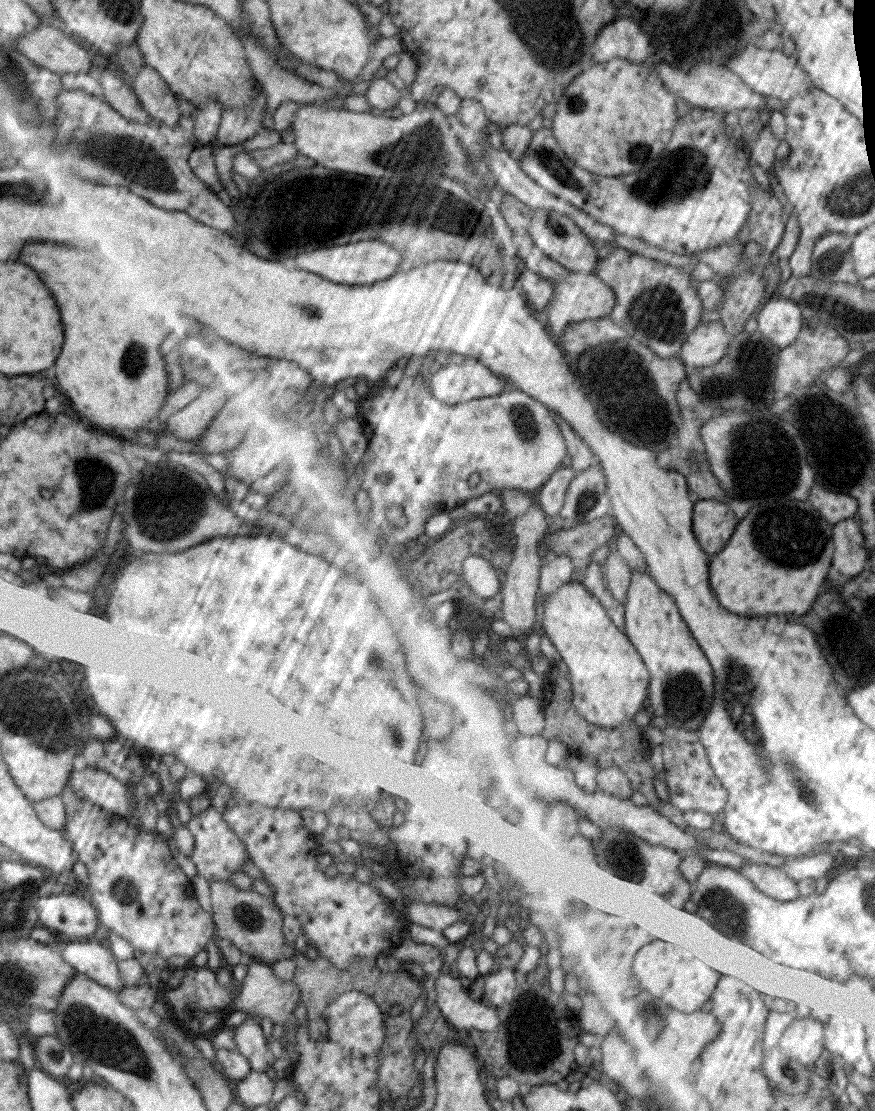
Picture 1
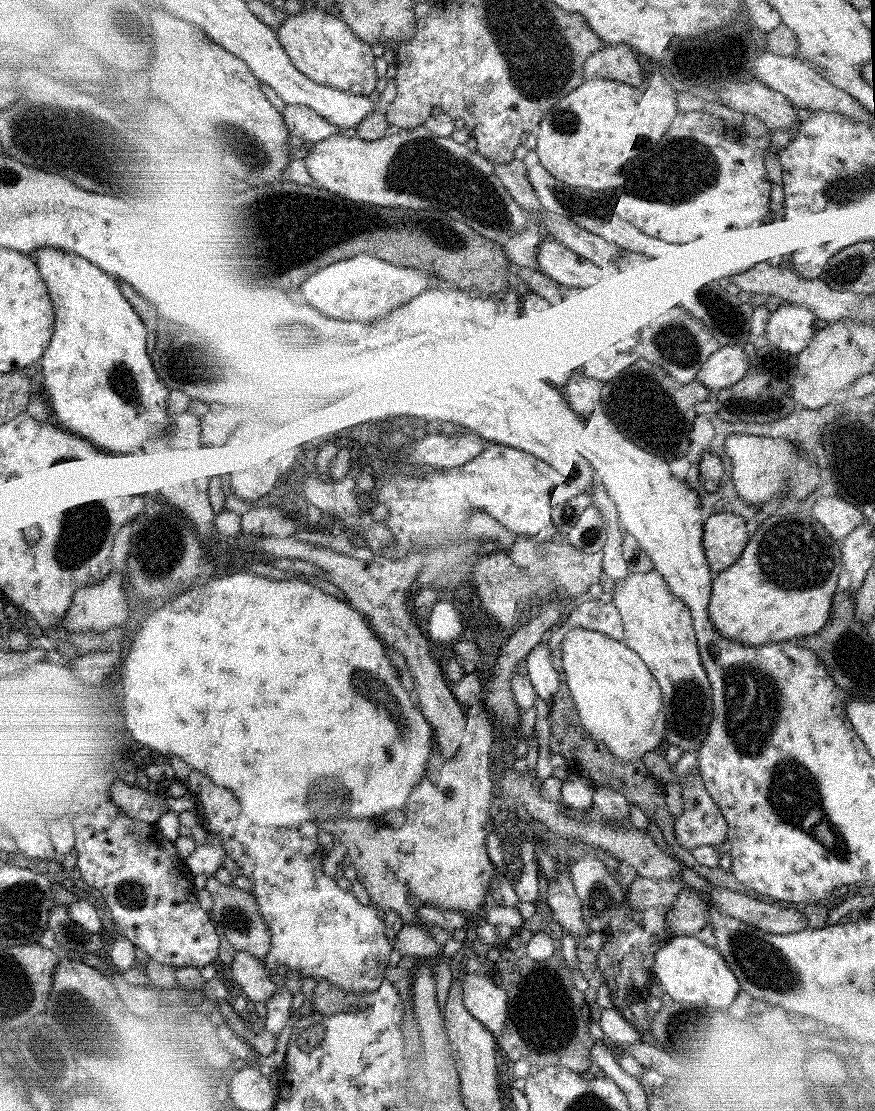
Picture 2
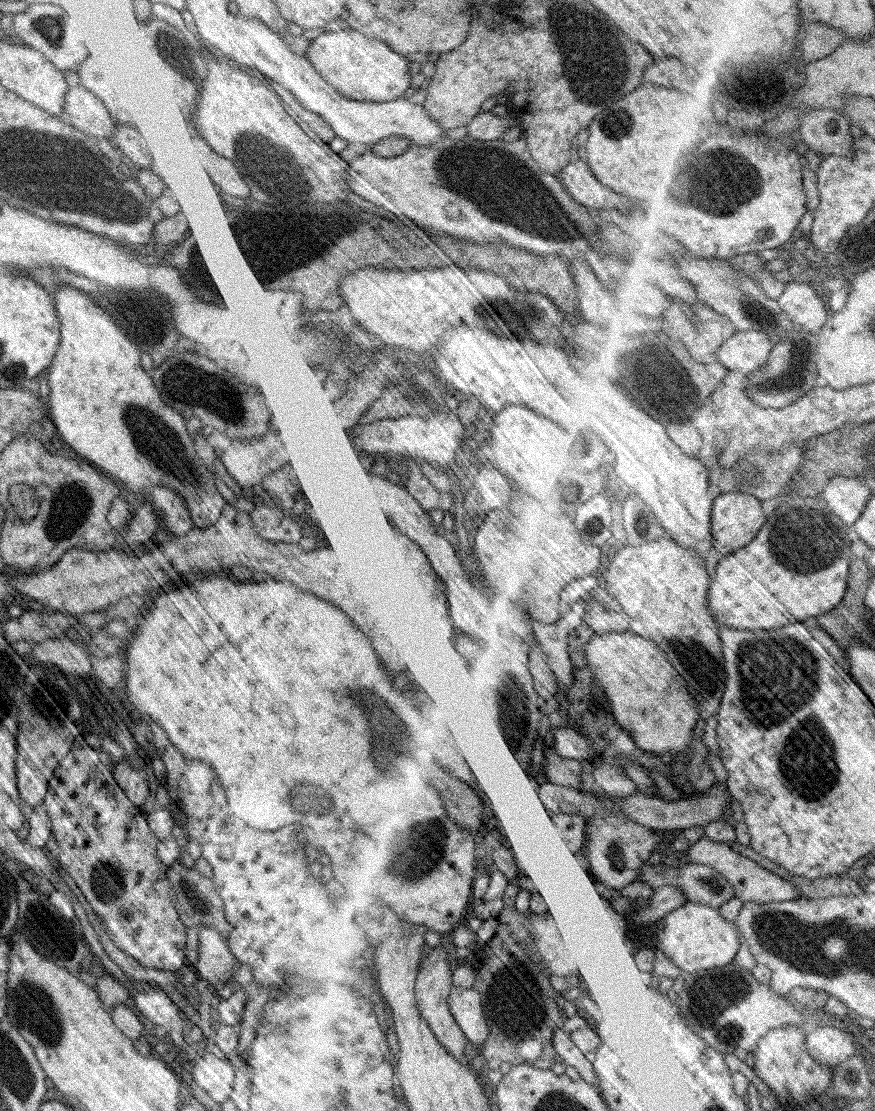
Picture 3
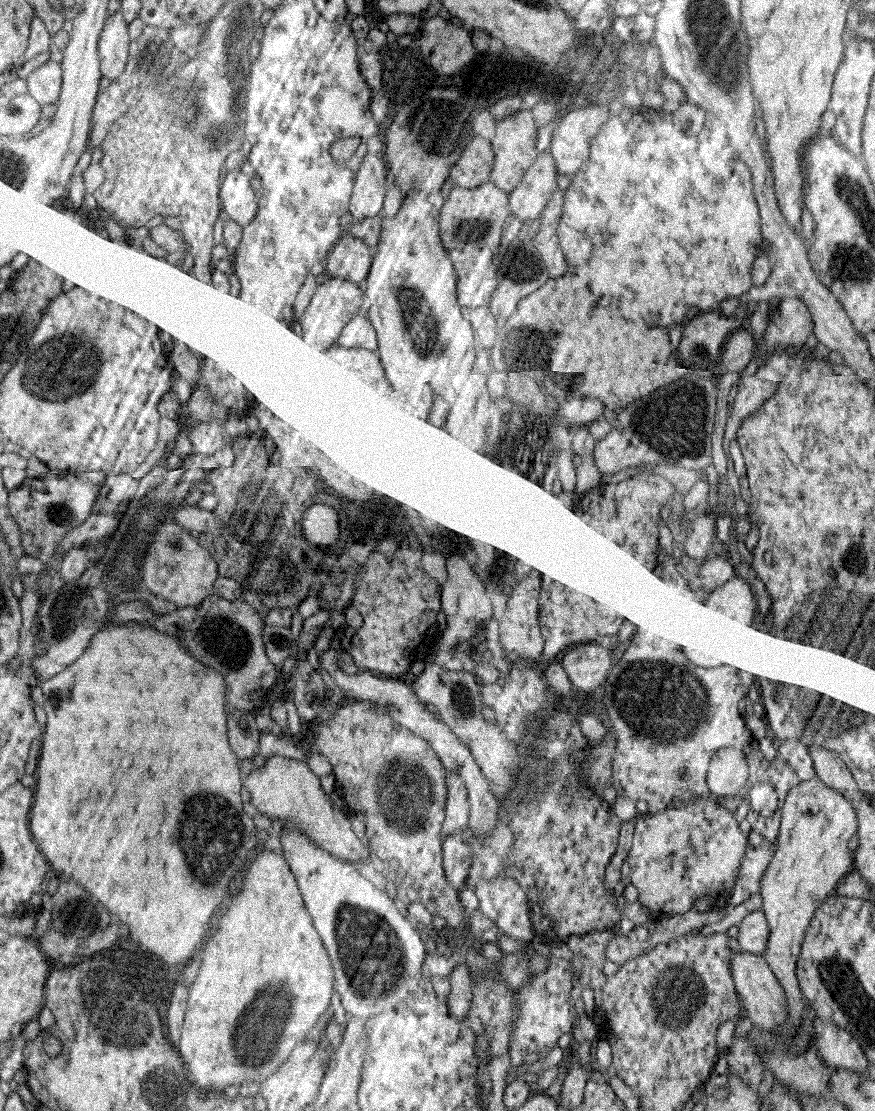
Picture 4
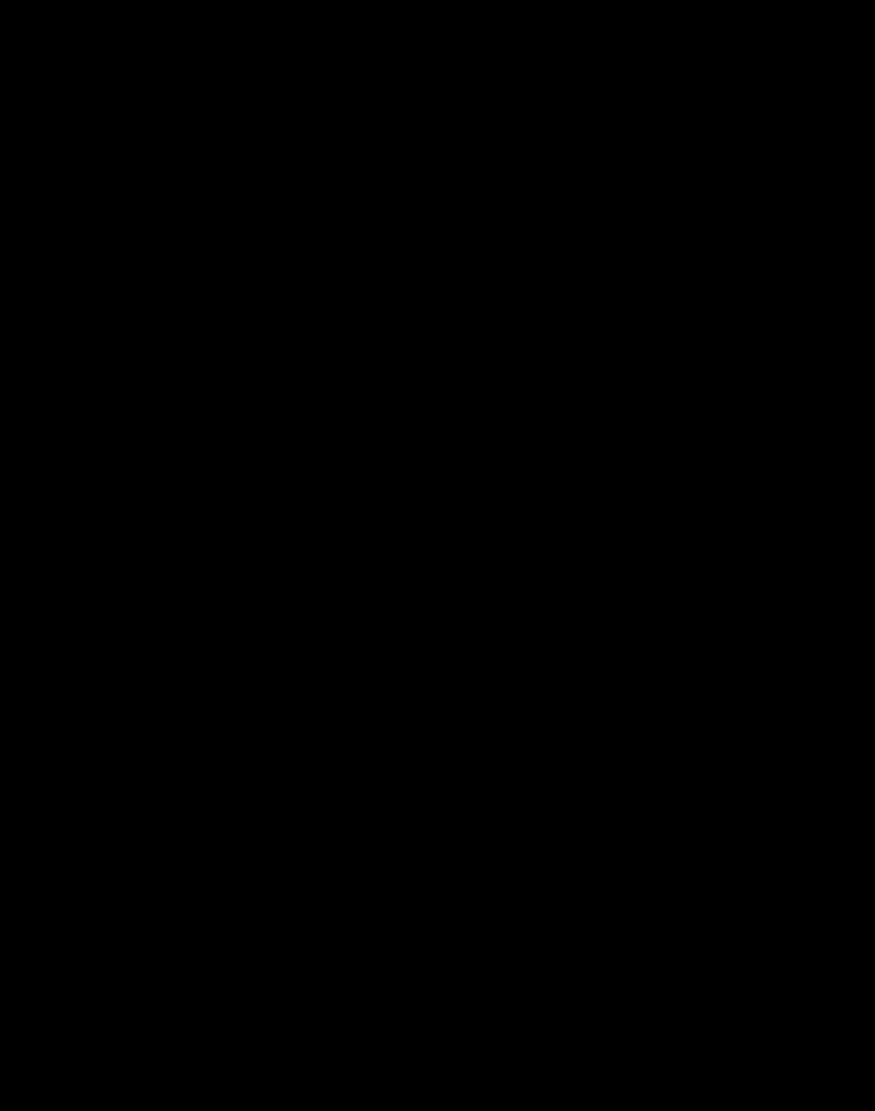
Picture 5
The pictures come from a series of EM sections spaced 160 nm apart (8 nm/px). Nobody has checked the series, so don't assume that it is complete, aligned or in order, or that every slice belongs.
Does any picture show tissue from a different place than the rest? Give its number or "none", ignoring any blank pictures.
4

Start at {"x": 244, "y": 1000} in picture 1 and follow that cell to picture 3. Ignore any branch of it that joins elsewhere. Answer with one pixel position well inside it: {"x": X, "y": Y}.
{"x": 215, "y": 964}

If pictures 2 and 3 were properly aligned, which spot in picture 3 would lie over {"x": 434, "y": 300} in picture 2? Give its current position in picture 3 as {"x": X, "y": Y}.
{"x": 465, "y": 305}

